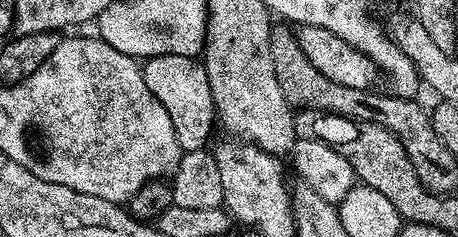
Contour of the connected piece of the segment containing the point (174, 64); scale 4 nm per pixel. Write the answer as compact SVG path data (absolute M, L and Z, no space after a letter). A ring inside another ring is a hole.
M152 56L142 64L142 73L156 102L160 102L164 110L168 110L176 142L182 147L183 153L205 149L210 131L214 126L216 128L216 113L204 64L192 56Z

